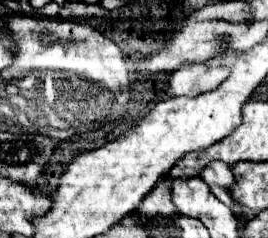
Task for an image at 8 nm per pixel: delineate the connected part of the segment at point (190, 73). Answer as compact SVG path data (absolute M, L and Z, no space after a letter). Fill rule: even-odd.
M188 62L188 64L184 64L184 68L172 72L166 92L168 92L168 96L194 98L206 90L216 88L228 74L230 74L230 70L226 70L224 66L208 66L202 62Z

